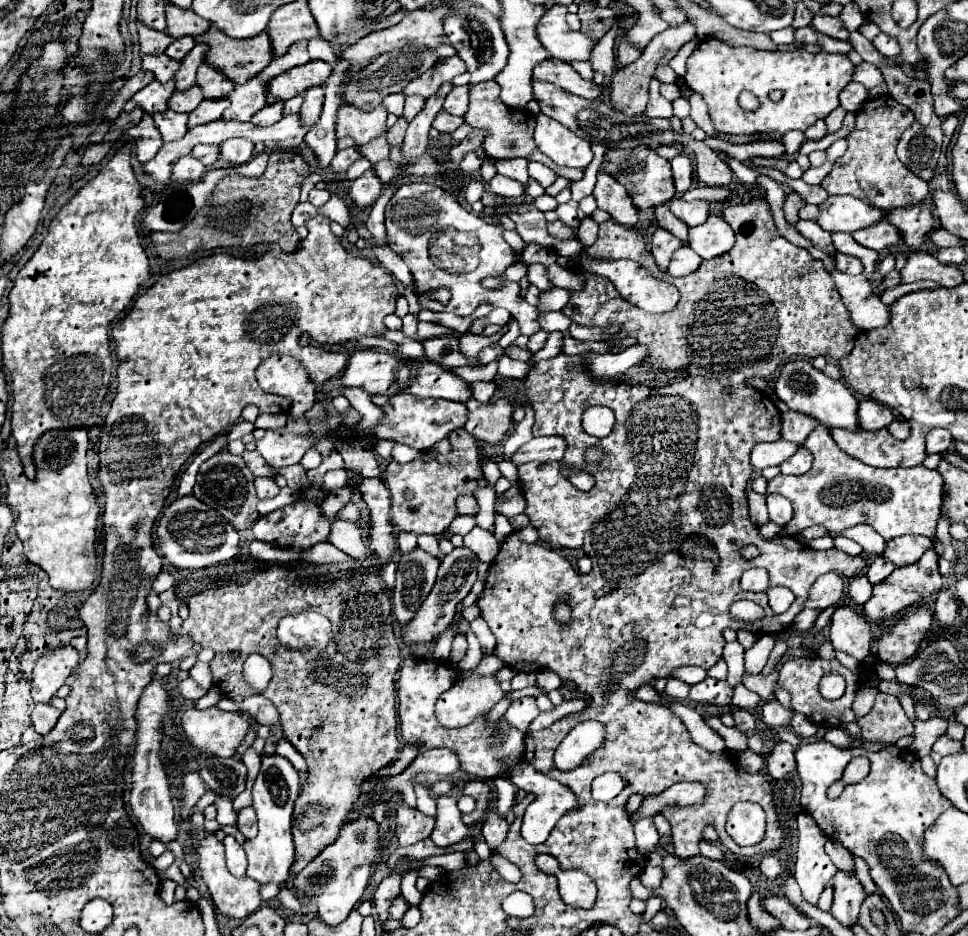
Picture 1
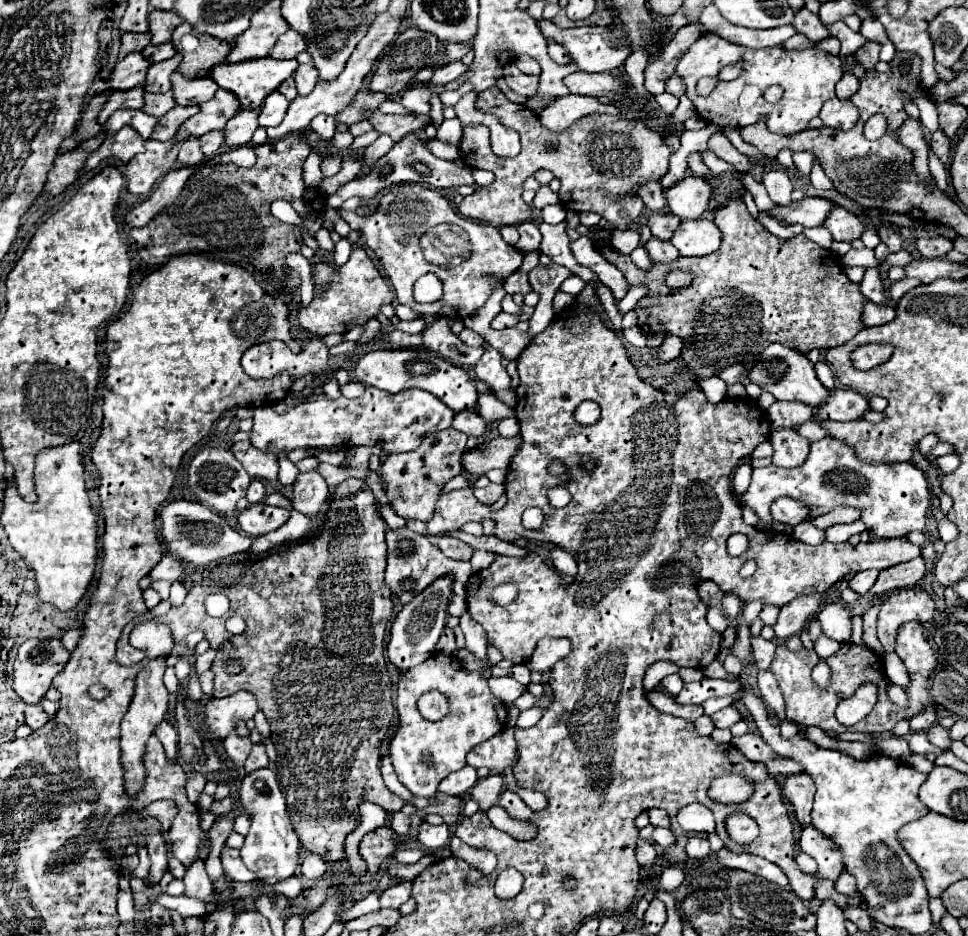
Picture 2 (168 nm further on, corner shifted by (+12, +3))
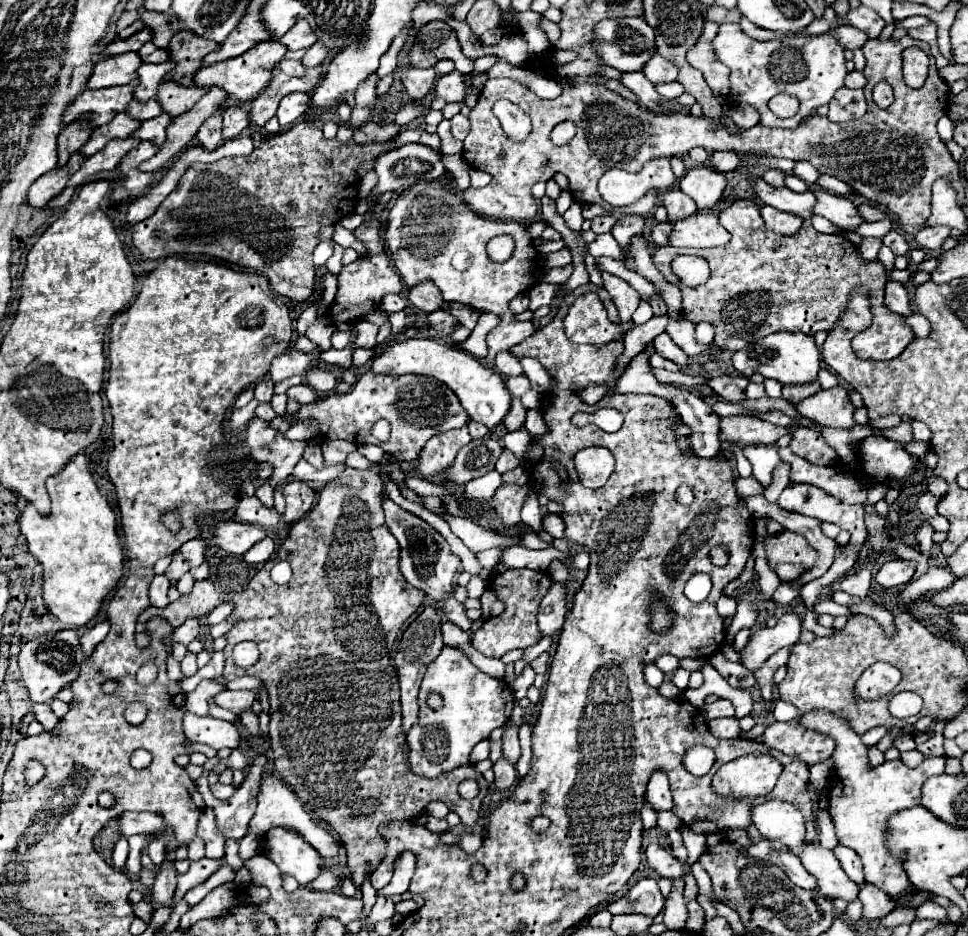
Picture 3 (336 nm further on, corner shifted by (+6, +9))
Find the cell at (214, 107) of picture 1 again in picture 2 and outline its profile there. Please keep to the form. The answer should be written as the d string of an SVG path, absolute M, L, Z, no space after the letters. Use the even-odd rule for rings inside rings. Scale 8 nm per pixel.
M174 106L172 110L168 110L156 124L156 130L152 132L152 140L160 140L160 142L166 142L170 138L176 136L176 130L180 128L180 124L184 124L192 114L196 114L198 106Z

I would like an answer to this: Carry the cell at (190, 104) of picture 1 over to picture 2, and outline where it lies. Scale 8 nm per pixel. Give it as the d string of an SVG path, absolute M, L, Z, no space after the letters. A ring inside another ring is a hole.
M164 92L164 94L144 94L142 112L160 118L168 110L172 110L174 106L176 106L176 102L172 102L172 92Z

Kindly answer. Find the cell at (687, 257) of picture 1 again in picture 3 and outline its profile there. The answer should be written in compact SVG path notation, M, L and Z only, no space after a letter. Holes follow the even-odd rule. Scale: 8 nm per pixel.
M662 222L662 224L656 224L652 228L652 240L656 246L668 246L668 240L670 240L670 232L672 232L672 224L670 222Z

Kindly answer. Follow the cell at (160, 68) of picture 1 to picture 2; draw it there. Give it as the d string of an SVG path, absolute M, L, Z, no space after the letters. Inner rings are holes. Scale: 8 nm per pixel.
M128 54L126 58L118 60L112 74L110 74L110 88L114 90L128 90L144 82L144 72L148 70L150 62L142 54Z

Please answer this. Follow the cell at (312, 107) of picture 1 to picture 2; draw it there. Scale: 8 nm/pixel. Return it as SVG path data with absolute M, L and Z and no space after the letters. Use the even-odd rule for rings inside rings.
M308 62L308 64L300 64L296 74L296 88L298 88L298 94L304 96L304 94L310 94L310 90L316 86L318 82L318 70L314 66L314 62Z

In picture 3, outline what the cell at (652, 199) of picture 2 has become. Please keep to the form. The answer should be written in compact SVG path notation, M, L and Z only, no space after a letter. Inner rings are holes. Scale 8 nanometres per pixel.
M670 158L650 160L640 172L630 174L624 170L610 168L600 178L600 196L612 206L628 206L650 190L666 192L674 188L674 172L670 168Z

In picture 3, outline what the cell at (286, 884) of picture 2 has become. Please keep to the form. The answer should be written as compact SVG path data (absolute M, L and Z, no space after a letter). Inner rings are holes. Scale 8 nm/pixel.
M322 870L320 876L316 880L312 880L308 887L314 890L336 890L338 888L338 880L340 880L340 872L338 870Z

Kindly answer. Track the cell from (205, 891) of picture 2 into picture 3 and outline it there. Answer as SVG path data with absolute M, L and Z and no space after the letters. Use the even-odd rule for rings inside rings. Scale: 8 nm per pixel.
M194 838L188 844L188 858L190 862L198 862L200 858L204 858L204 840L202 838Z

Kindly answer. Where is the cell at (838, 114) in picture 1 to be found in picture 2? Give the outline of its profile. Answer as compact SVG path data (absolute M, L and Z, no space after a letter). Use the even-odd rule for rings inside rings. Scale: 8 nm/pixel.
M832 98L822 106L820 118L824 126L836 130L850 130L858 122L858 108L850 100Z

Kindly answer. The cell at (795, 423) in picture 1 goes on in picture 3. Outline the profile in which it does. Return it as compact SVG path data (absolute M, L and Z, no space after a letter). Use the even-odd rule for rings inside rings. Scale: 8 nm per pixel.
M812 382L812 384L802 384L802 386L784 386L782 390L782 396L792 402L792 404L798 404L810 396L814 396L814 392L820 390L820 384L818 382Z

